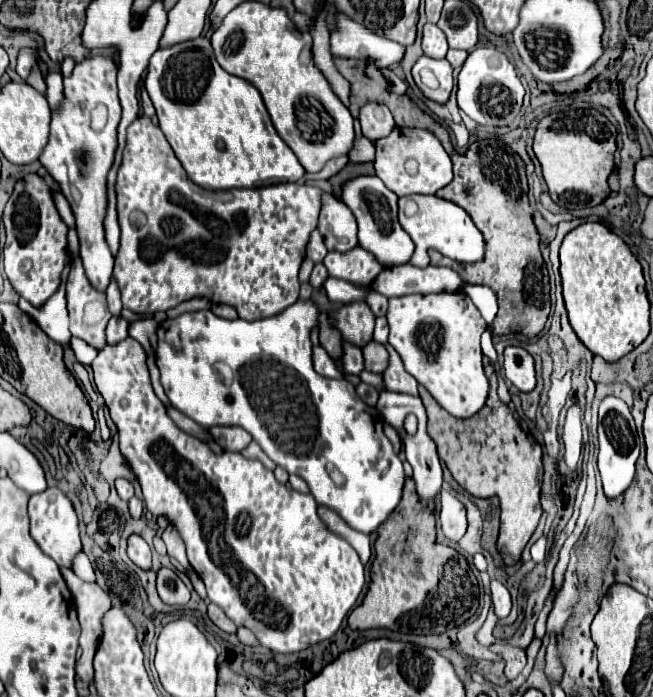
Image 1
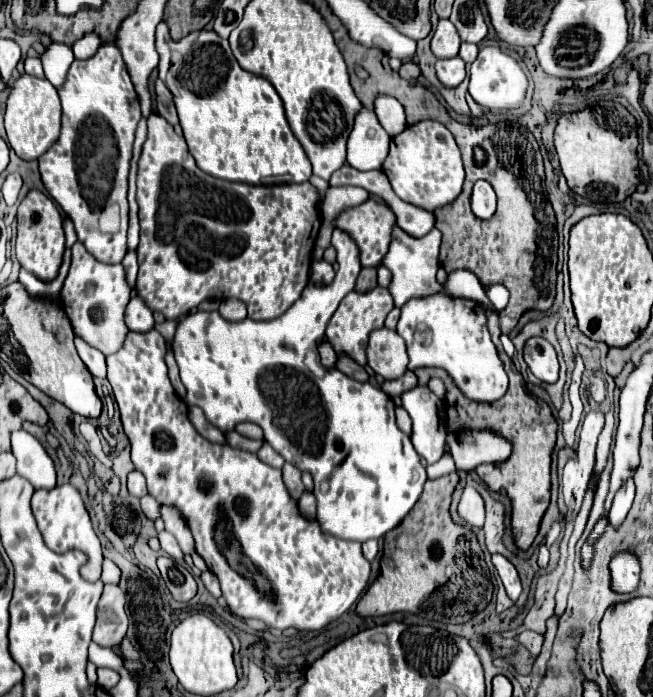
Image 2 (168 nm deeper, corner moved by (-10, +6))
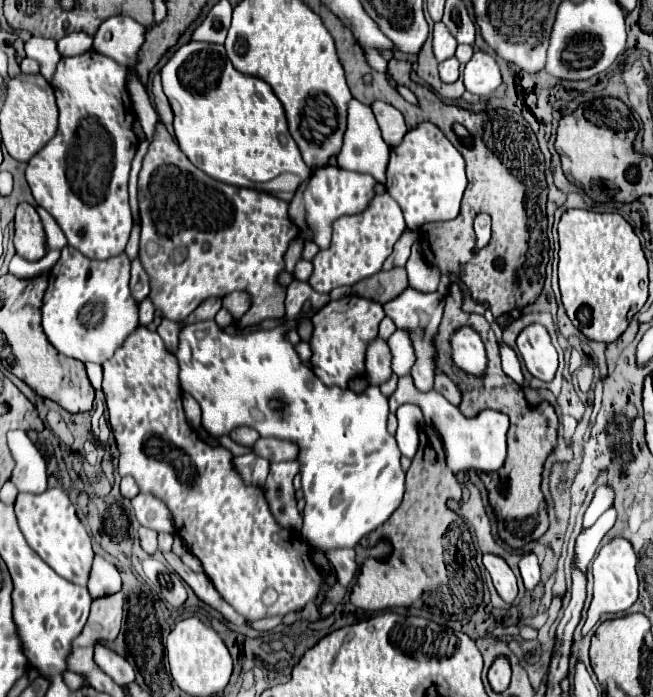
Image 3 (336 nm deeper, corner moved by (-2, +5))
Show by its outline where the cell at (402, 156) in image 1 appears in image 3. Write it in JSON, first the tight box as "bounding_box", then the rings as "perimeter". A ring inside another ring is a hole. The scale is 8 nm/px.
{"bounding_box":[386,123,466,229],"perimeter":[[[420,123],[408,131],[404,141],[392,149],[386,171],[386,191],[402,207],[406,225],[420,229],[424,223],[454,219],[460,211],[460,201],[466,189],[464,157],[432,123]]]}

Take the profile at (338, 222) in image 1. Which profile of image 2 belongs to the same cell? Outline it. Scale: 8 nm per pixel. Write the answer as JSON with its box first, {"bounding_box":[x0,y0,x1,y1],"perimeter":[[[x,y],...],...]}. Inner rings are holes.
{"bounding_box":[174,230,426,542],"perimeter":[[[334,230],[332,246],[336,248],[339,265],[332,284],[318,286],[309,282],[302,296],[282,316],[266,322],[254,322],[250,318],[230,322],[224,320],[220,312],[192,312],[182,318],[176,328],[174,356],[182,384],[186,386],[186,404],[200,406],[208,422],[222,432],[234,430],[240,422],[258,424],[264,430],[264,438],[286,462],[312,474],[314,494],[318,500],[318,520],[324,532],[344,540],[366,542],[382,538],[412,510],[422,494],[426,470],[420,464],[410,438],[396,426],[394,402],[388,394],[370,382],[358,382],[334,368],[326,370],[322,378],[316,378],[304,364],[308,352],[316,350],[318,340],[324,338],[328,320],[340,300],[354,290],[356,276],[362,268],[352,236]]]}

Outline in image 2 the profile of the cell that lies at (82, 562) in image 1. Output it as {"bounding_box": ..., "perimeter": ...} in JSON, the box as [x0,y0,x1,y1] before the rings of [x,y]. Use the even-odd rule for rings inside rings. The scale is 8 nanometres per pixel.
{"bounding_box":[100,558,120,584],"perimeter":[[[104,558],[104,566],[102,566],[102,578],[100,578],[104,584],[118,584],[118,580],[120,580],[120,568],[112,562],[112,560],[108,560],[108,558]]]}

